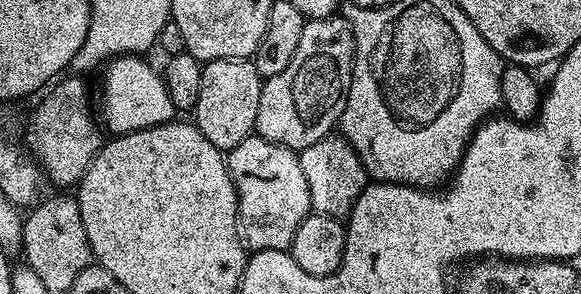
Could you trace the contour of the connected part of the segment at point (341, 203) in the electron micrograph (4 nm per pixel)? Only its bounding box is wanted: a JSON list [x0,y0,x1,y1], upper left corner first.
[298,134,370,221]

